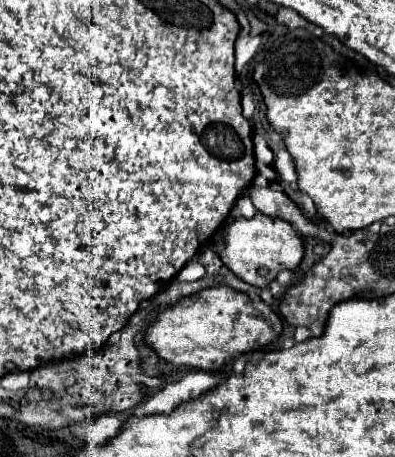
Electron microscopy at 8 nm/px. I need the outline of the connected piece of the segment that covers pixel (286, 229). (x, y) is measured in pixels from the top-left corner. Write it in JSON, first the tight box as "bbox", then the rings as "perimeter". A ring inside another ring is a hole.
{"bbox":[219,214,303,288],"perimeter":[[[255,214],[253,218],[237,218],[227,222],[221,230],[223,248],[219,258],[223,264],[247,284],[265,288],[281,270],[295,270],[303,258],[303,244],[293,226],[281,218],[271,218],[265,214]]]}

